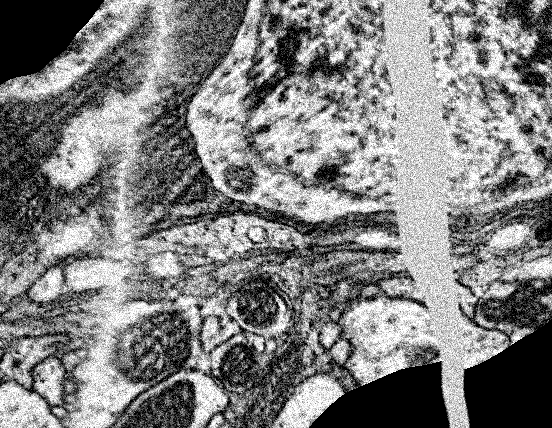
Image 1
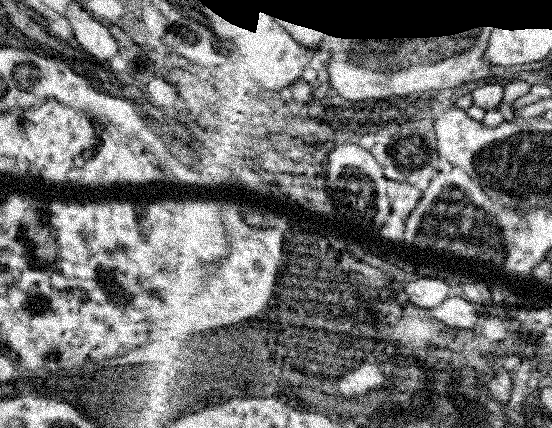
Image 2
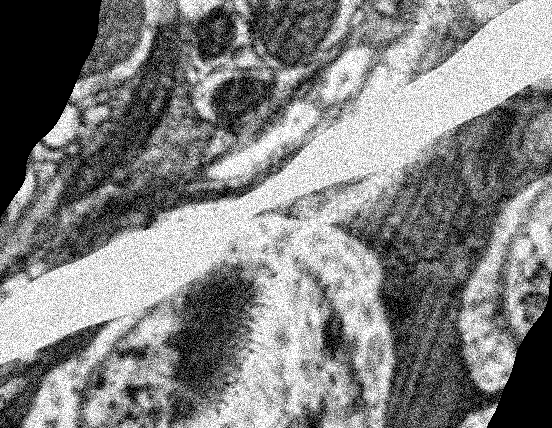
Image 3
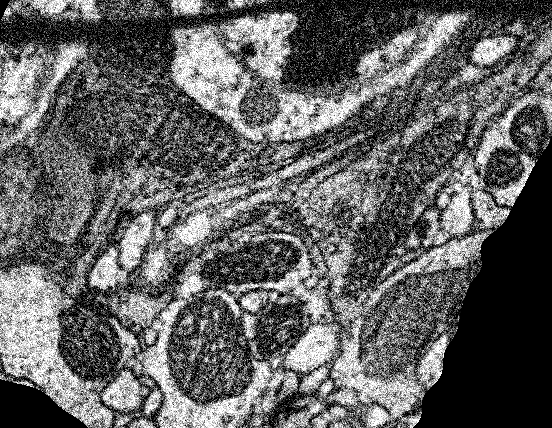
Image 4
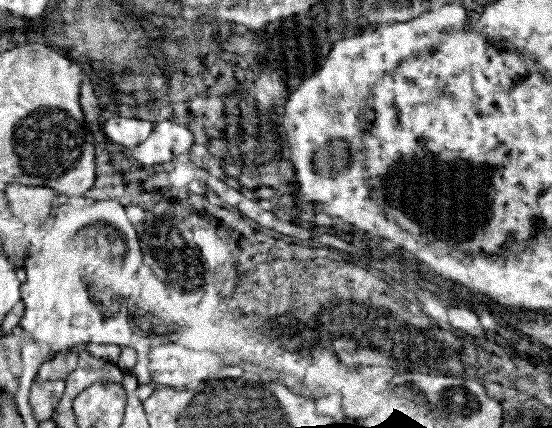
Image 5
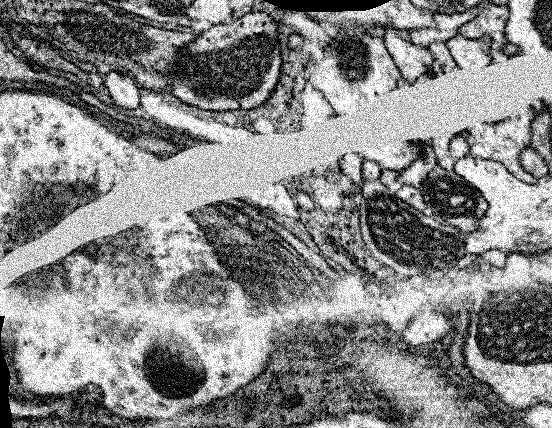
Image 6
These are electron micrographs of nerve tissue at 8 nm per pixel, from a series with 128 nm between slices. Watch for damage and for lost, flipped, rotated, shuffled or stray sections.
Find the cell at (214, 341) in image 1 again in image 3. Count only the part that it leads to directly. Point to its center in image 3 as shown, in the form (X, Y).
(247, 57)

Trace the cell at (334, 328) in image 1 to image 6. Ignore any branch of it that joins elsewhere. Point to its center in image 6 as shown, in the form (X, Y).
(230, 67)

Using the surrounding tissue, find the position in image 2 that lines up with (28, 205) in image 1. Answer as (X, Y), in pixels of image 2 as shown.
(426, 380)

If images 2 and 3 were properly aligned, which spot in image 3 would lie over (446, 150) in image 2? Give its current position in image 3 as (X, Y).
(223, 0)

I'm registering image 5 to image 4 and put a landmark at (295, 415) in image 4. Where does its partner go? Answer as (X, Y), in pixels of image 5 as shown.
(98, 381)

